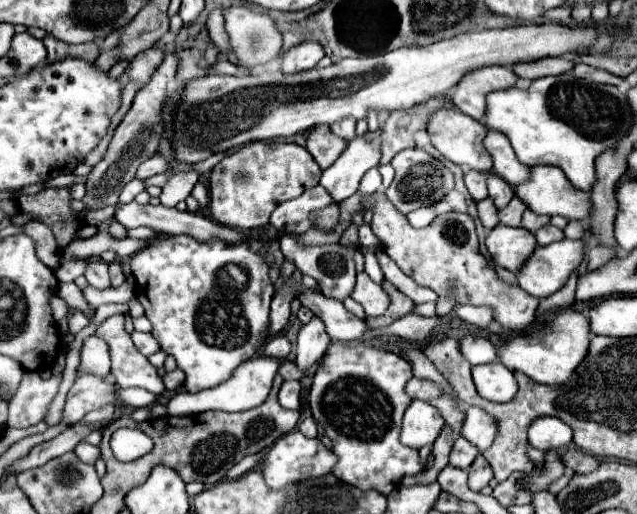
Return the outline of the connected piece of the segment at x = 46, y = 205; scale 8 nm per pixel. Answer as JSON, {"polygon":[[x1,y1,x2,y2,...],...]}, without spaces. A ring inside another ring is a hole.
{"polygon":[[68,187,62,189,42,189,34,195,20,195,16,199,22,213,32,213,38,221,52,225,56,241,60,247,66,247,78,231,78,219,76,213,68,207,70,205,70,193]]}

